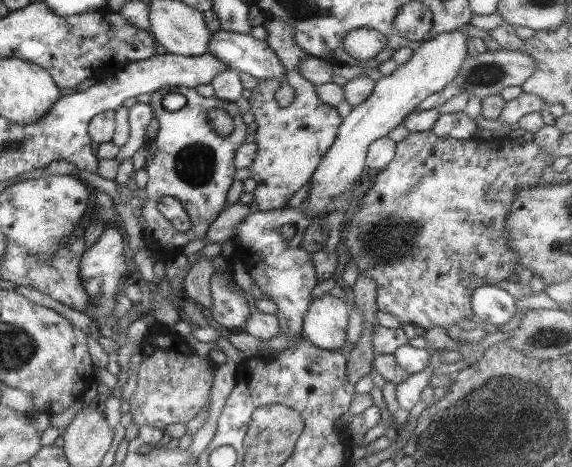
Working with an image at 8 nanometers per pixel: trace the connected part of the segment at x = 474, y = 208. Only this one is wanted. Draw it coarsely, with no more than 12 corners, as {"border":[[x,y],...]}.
{"border":[[517,134],[394,143],[340,242],[399,326],[466,327],[518,271]]}

